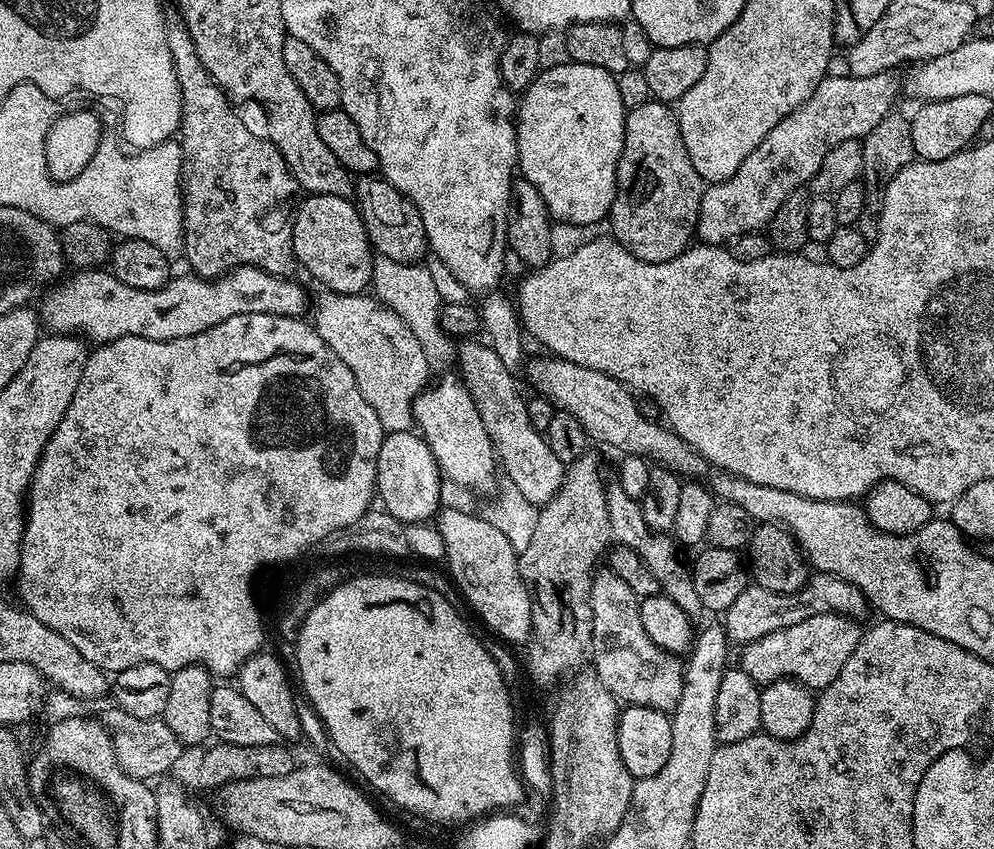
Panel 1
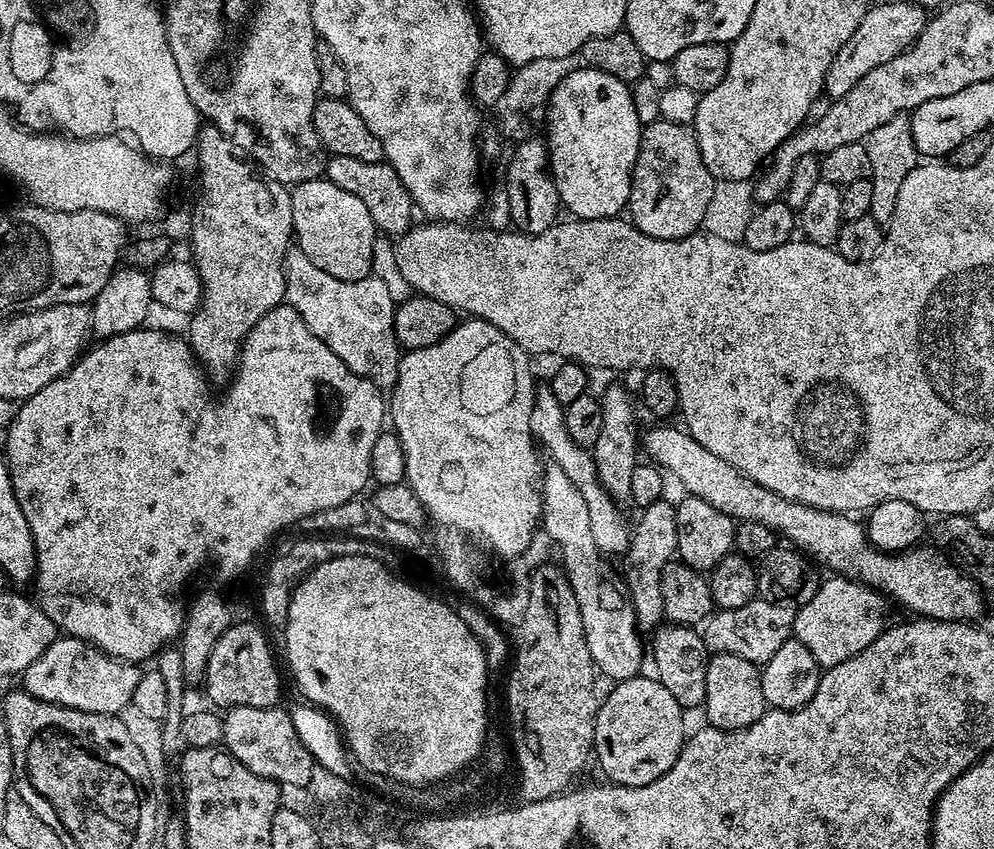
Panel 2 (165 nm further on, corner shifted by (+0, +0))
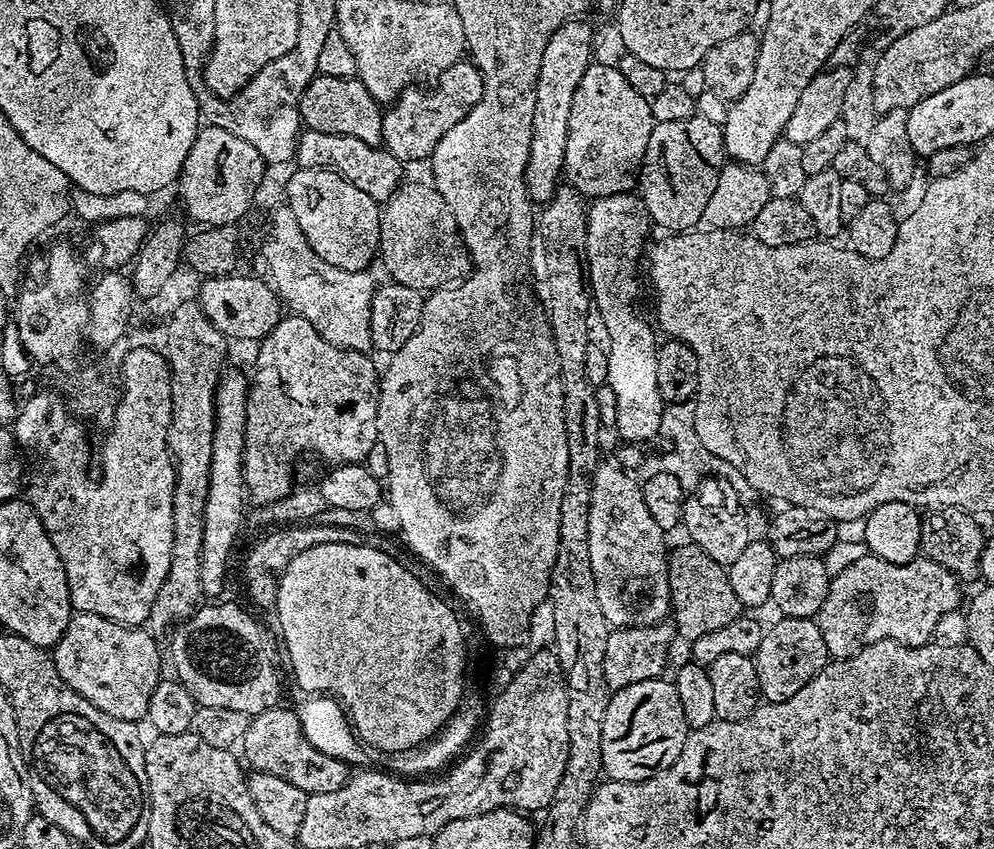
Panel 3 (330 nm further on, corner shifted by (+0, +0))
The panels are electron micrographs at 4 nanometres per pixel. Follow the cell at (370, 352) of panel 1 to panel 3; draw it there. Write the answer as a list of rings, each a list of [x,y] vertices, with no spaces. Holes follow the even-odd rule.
[[[287,206],[273,210],[268,228],[268,237],[264,240],[264,260],[268,263],[270,283],[283,307],[291,315],[306,318],[306,322],[310,322],[310,326],[314,326],[314,330],[330,342],[330,346],[371,353],[370,302],[378,285],[370,274],[366,270],[342,270],[318,258],[318,254],[314,254],[304,241],[302,228]]]

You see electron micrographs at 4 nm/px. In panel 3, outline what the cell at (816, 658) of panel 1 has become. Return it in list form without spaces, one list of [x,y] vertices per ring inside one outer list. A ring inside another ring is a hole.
[[[863,554],[828,582],[826,602],[814,619],[832,660],[845,660],[874,642],[893,640],[913,648],[929,643],[936,627],[960,604],[961,581],[927,558],[905,564]]]

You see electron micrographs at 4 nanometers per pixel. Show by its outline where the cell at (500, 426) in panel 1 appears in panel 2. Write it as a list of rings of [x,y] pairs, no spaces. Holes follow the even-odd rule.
[[[547,463],[542,472],[542,495],[541,495],[541,527],[550,536],[553,545],[556,545],[558,554],[561,554],[560,558],[561,567],[567,574],[567,581],[570,582],[571,589],[574,590],[575,602],[578,604],[579,613],[582,616],[583,633],[586,634],[586,644],[589,647],[591,660],[594,661],[597,671],[604,677],[604,675],[612,682],[619,682],[621,680],[628,680],[630,677],[637,676],[641,673],[642,666],[642,639],[639,629],[636,627],[636,615],[634,614],[633,604],[631,598],[629,598],[628,588],[624,584],[623,577],[616,571],[612,570],[609,563],[611,561],[604,557],[604,554],[598,550],[597,542],[594,539],[594,534],[591,531],[590,514],[587,513],[586,502],[582,499],[582,494],[578,493],[578,488],[574,486],[570,478],[563,473],[562,468],[554,463]]]

